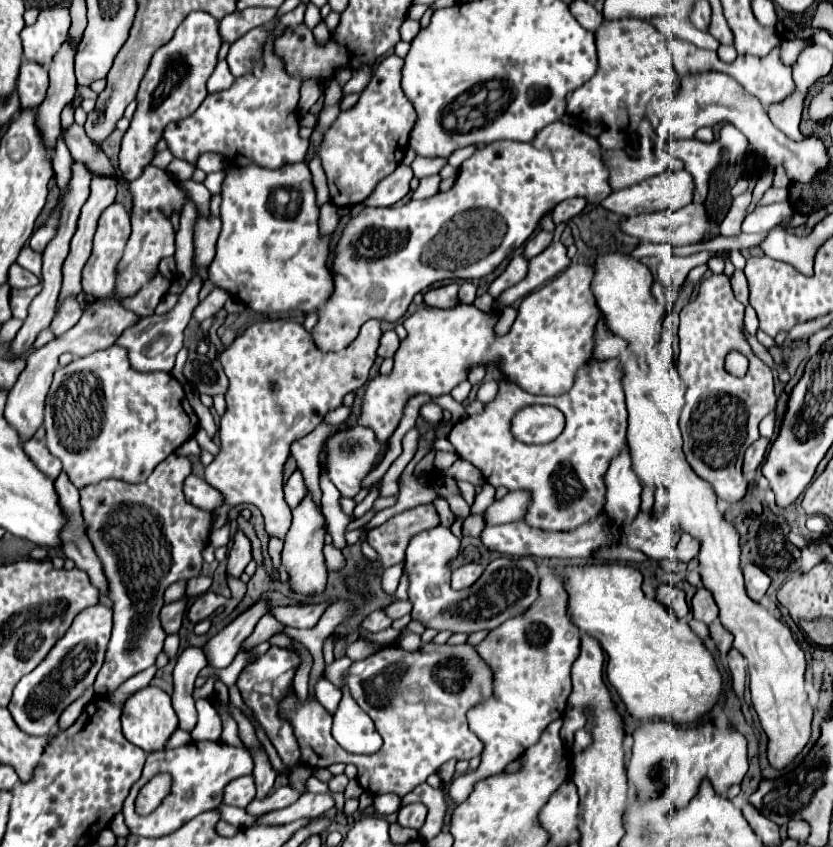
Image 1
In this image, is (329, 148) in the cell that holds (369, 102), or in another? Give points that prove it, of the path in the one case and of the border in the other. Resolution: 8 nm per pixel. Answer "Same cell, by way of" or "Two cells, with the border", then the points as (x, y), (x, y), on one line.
Same cell, by way of (347, 126)

